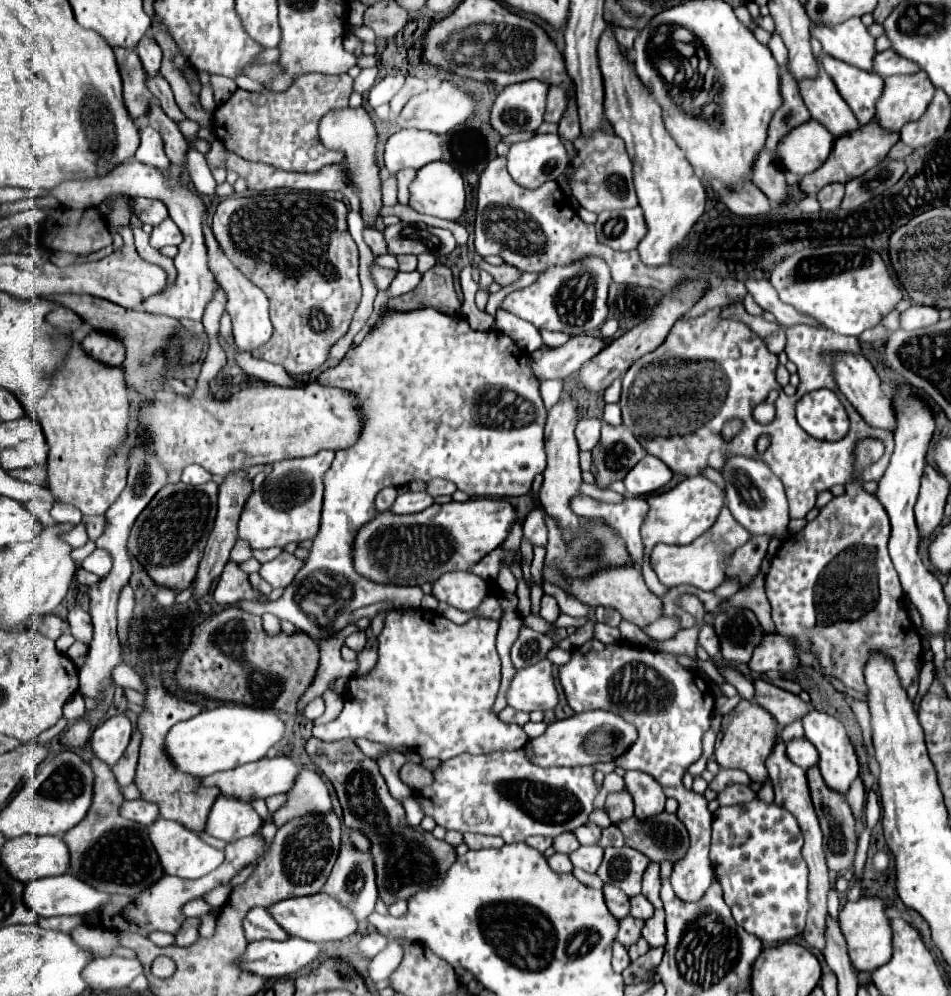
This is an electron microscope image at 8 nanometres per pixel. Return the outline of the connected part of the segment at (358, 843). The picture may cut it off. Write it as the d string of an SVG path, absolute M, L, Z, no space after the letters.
M350 830L348 840L350 840L350 842L356 846L356 850L368 850L368 848L370 848L368 838L366 838L362 832L358 832L358 830Z

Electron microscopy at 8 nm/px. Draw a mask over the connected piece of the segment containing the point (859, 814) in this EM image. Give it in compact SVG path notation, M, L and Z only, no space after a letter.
M856 778L852 784L850 784L850 790L848 790L848 804L852 806L852 812L854 812L854 818L858 820L858 824L862 826L862 818L864 818L864 798L866 798L866 790L864 790L864 784L860 778Z

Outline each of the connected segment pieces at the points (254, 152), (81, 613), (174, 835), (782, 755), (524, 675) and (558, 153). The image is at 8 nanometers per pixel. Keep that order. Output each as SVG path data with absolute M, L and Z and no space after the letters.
M306 74L286 92L246 92L238 88L212 114L212 128L218 140L244 160L262 162L286 172L312 172L326 164L342 162L340 152L322 146L318 122L332 108L346 108L352 90L348 74Z
M72 608L68 612L68 624L70 624L72 636L88 646L90 638L92 638L92 620L90 620L90 614L86 610L82 610L82 608Z
M158 818L154 824L148 826L148 834L150 834L150 842L154 842L154 850L160 858L160 862L162 862L162 868L170 876L180 876L180 878L186 878L186 880L198 880L202 876L206 876L208 872L216 870L224 862L222 850L212 848L200 836L186 830L178 822Z
M780 734L776 738L774 750L770 754L770 758L766 760L766 768L770 774L770 782L774 788L774 802L784 806L786 810L790 810L790 814L794 814L794 818L798 820L798 826L802 830L804 836L804 846L802 846L802 856L808 864L810 870L810 884L808 884L808 900L810 900L810 910L806 916L806 930L802 932L802 938L806 940L808 946L822 950L824 948L824 918L828 912L826 906L826 894L832 888L830 886L830 878L828 878L828 866L824 860L824 850L822 850L822 830L818 826L818 818L810 800L810 792L808 792L808 780L806 780L806 770L802 770L800 766L794 766L794 762L790 762L790 758L786 758L786 744L782 742Z
M544 660L520 670L508 690L508 706L524 712L552 710L558 704L558 692L552 676L552 662Z
M536 134L526 142L512 144L508 152L508 172L524 188L538 188L548 180L558 180L566 164L568 154L558 134Z

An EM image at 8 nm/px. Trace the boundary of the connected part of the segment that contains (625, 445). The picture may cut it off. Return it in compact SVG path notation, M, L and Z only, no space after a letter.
M602 426L602 438L592 450L592 468L596 486L606 490L612 482L624 480L628 470L646 456L640 442L626 426Z

